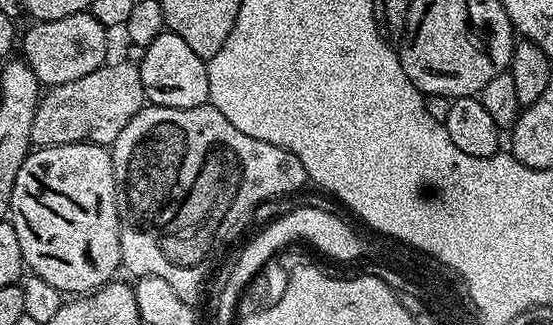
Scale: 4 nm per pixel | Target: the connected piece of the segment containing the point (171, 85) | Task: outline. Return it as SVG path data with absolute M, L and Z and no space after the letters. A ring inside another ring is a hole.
M169 32L156 36L156 40L145 47L144 58L137 63L137 68L149 105L187 110L209 103L207 59L196 56L185 40Z

